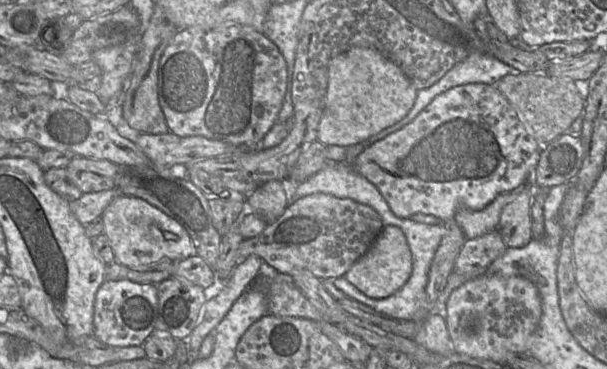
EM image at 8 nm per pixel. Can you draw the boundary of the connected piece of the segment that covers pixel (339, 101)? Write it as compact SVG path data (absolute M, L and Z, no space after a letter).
M353 47L335 56L328 67L328 86L316 140L349 147L397 123L412 108L418 90L406 74L380 51Z

